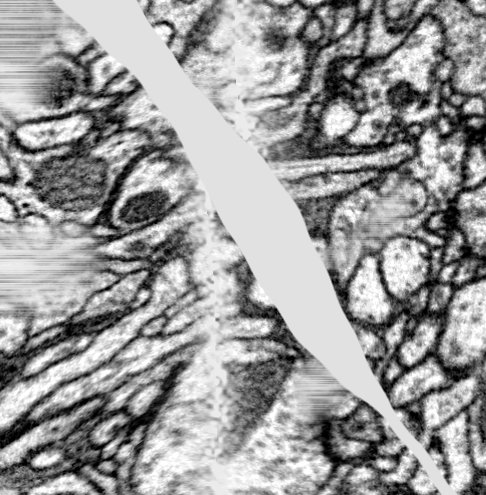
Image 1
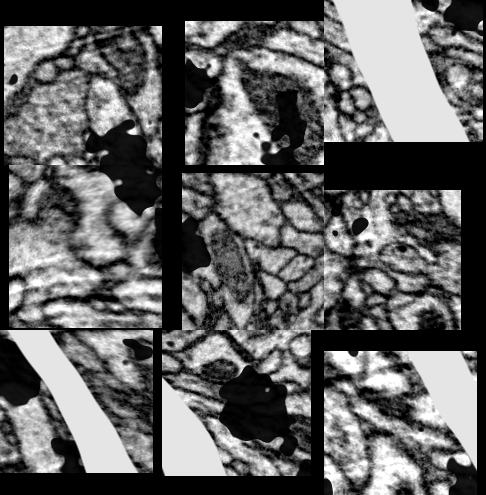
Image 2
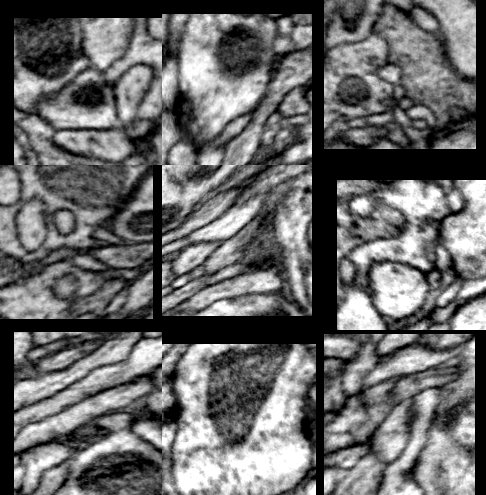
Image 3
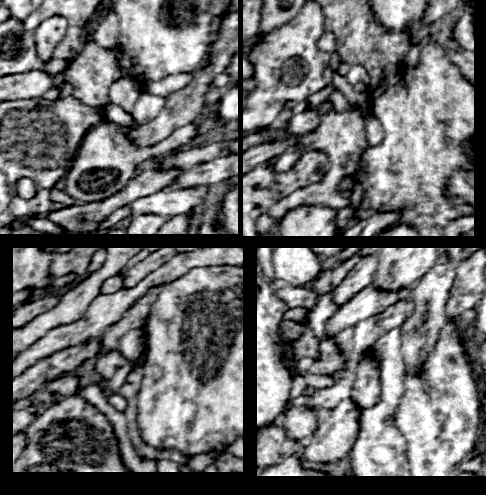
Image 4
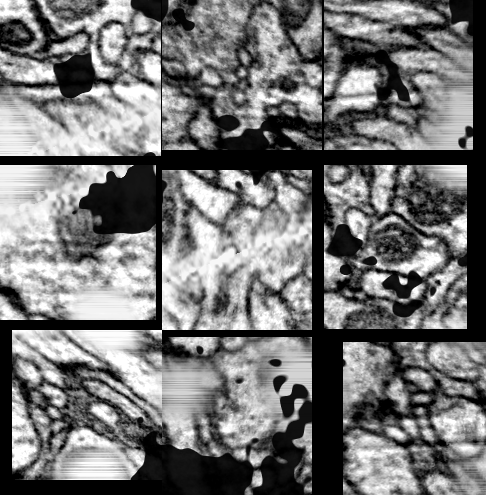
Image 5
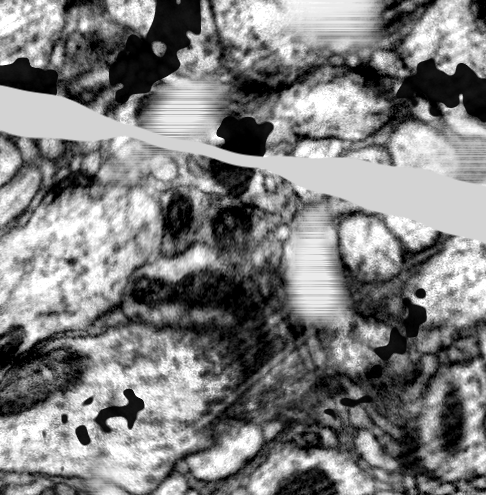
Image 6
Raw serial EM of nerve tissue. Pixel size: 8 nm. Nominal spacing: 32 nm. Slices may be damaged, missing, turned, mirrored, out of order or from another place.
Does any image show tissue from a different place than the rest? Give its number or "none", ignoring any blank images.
6

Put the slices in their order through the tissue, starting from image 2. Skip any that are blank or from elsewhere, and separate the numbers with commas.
2, 5, 1, 4, 3

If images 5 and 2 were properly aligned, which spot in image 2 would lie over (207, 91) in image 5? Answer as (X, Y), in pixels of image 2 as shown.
(338, 198)

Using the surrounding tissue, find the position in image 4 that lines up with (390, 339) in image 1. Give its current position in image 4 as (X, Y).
(316, 289)

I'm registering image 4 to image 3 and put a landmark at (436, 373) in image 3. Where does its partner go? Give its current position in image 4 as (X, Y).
(396, 312)

